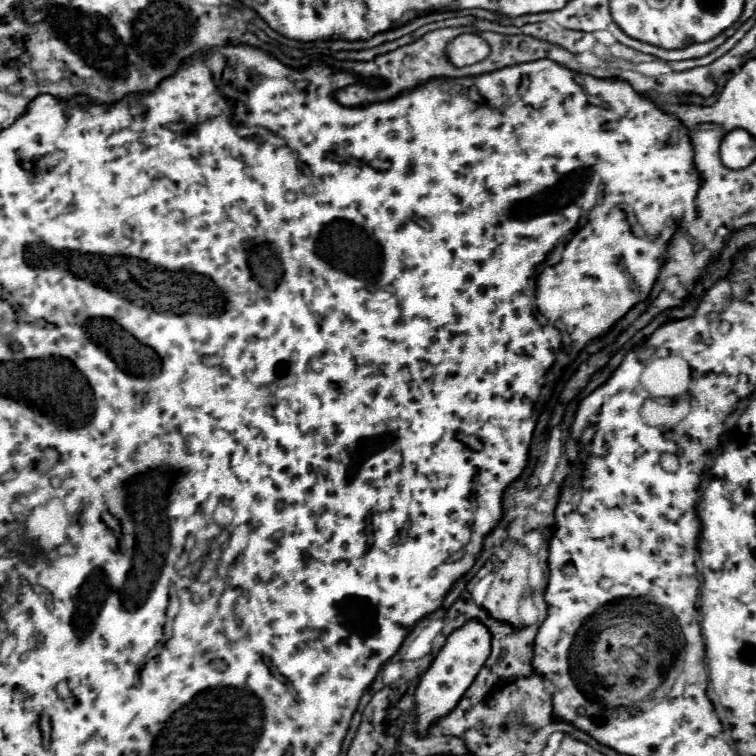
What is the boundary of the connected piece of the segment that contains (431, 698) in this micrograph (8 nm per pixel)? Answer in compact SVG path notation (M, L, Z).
M468 620L460 628L456 628L448 638L442 650L434 656L428 670L418 678L418 686L414 690L414 708L416 708L416 734L428 736L430 726L446 716L446 712L454 710L454 704L464 696L466 688L472 684L478 668L490 656L490 630L480 620Z

